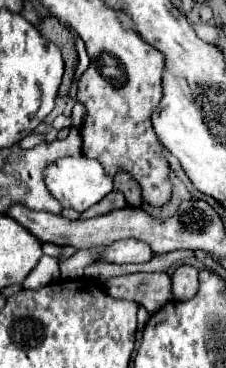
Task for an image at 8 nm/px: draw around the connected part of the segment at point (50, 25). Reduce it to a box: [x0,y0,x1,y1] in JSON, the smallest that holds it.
[41,17,77,97]

